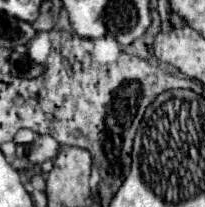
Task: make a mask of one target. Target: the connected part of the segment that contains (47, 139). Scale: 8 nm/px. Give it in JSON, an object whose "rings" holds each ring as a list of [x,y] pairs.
{"rings":[[[37,136],[35,142],[29,146],[27,158],[33,164],[43,164],[45,160],[53,160],[59,152],[59,144],[53,136]]]}

